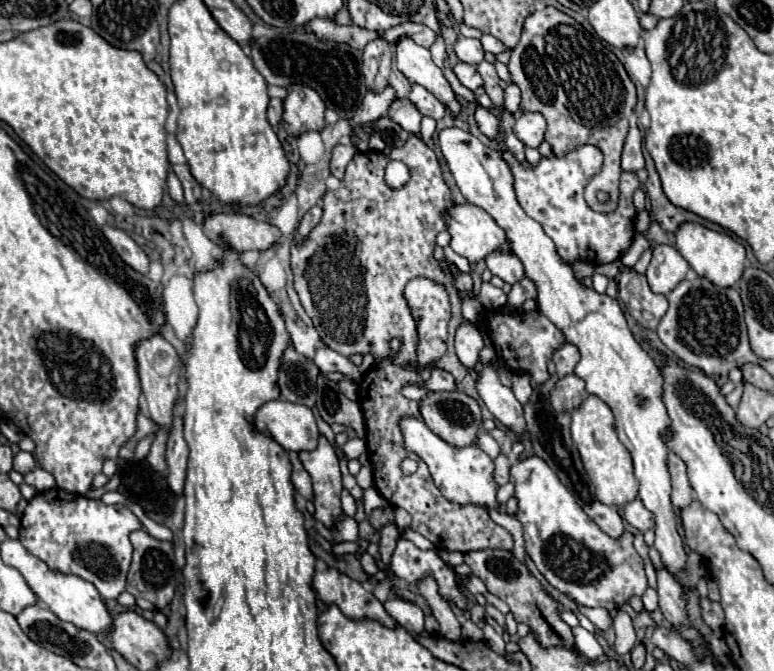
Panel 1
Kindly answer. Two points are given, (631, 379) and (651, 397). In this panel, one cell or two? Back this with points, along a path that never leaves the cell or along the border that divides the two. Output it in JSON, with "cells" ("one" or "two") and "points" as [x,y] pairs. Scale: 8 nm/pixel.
{"cells":"one","points":[[641,392]]}

